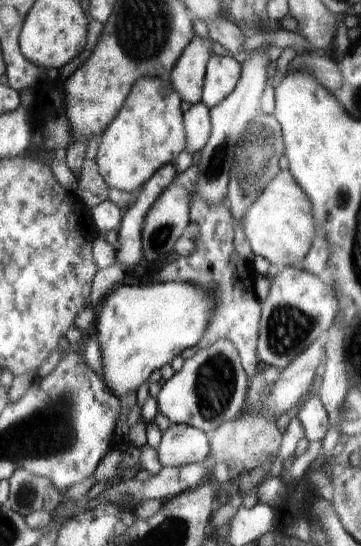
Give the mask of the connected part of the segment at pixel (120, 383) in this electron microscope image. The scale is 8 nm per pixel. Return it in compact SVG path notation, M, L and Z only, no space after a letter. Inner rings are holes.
M148 278L137 283L130 282L116 286L114 292L106 297L102 310L98 314L98 342L100 352L103 352L103 365L100 374L108 388L122 399L128 395L136 395L138 388L148 382L154 370L162 368L171 362L174 356L181 354L187 348L195 347L207 330L207 324L213 309L211 291L192 283L149 282Z

